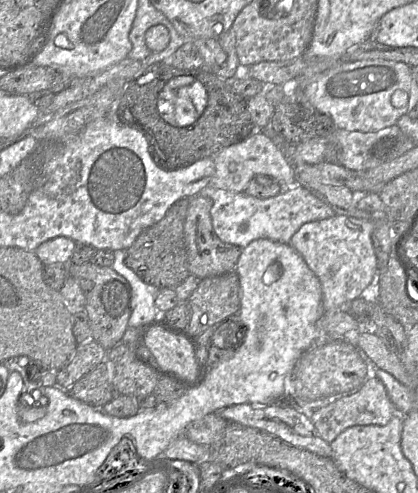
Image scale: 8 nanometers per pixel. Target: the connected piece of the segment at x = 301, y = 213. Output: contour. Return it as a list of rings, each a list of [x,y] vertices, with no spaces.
[[[298,184],[277,196],[266,199],[213,186],[203,188],[198,196],[207,197],[212,201],[212,226],[218,238],[241,249],[252,241],[263,238],[289,244],[292,236],[303,224],[336,215],[327,203]]]

